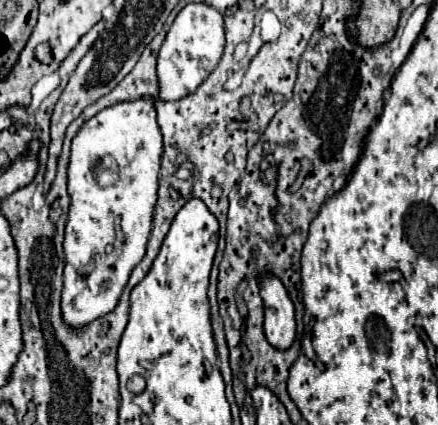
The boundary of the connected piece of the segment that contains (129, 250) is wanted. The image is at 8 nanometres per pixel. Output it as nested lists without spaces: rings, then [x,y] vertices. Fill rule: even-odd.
[[[131,100],[131,102],[117,102],[93,118],[89,118],[77,136],[71,142],[71,162],[69,162],[69,194],[71,194],[71,208],[69,220],[65,226],[65,276],[63,276],[63,294],[61,294],[61,314],[65,326],[79,332],[89,322],[109,314],[125,288],[131,270],[141,262],[147,246],[147,238],[151,232],[151,218],[153,208],[157,202],[157,182],[159,182],[159,160],[163,152],[163,136],[157,124],[157,110],[145,100]],[[111,156],[117,164],[117,174],[109,180],[101,180],[103,172],[103,158]],[[121,218],[121,234],[123,240],[117,240],[115,220]],[[105,246],[113,246],[111,252],[105,252]],[[109,278],[109,290],[101,290],[101,282]]]

